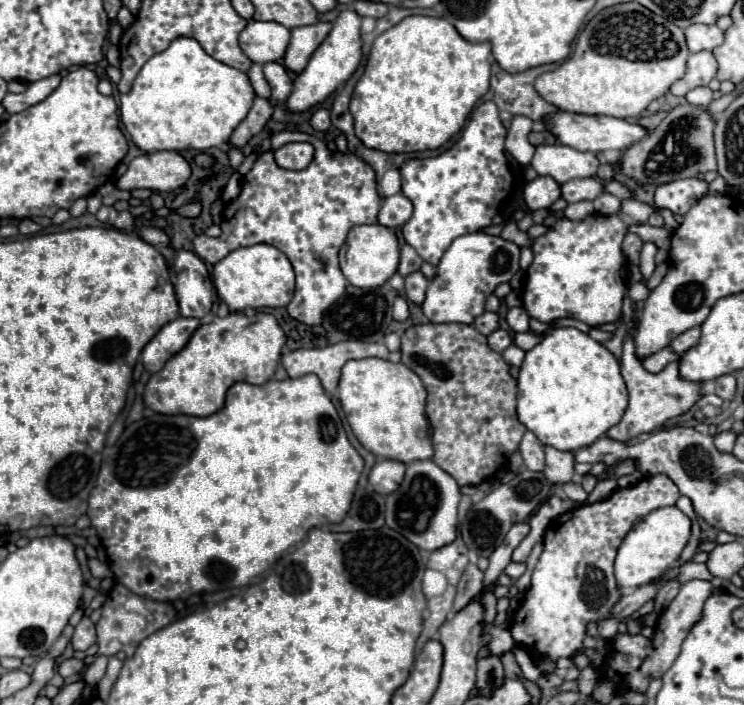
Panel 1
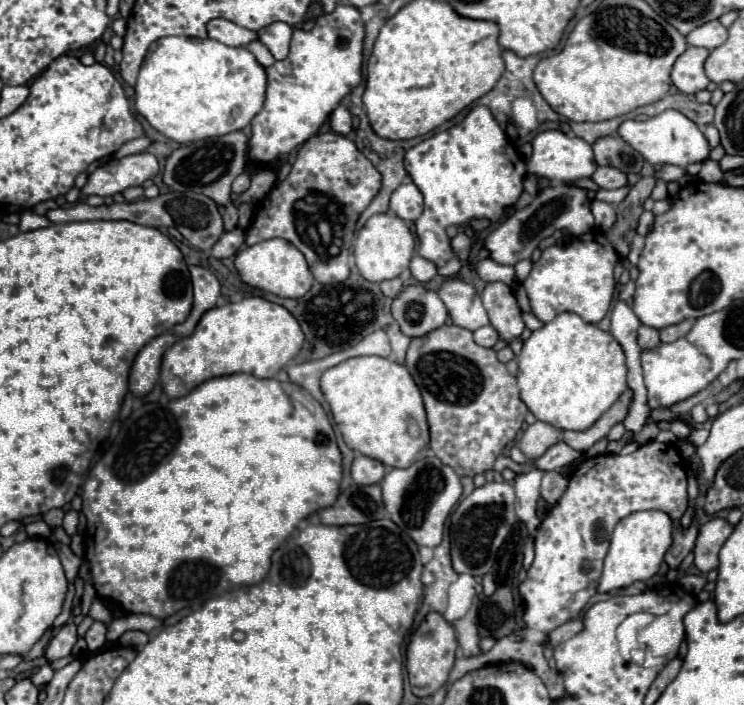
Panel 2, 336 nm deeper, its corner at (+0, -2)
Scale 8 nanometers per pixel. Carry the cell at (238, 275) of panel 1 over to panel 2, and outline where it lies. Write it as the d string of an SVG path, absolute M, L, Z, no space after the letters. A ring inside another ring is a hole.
M268 239L268 241L242 249L236 255L234 265L236 265L236 271L238 271L242 283L268 291L268 293L274 293L278 297L300 299L312 287L312 273L306 265L304 255L292 243L288 243L284 239Z

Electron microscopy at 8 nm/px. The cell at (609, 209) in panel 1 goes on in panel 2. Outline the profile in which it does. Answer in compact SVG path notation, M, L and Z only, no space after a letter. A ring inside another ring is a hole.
M592 201L592 213L596 219L596 227L600 231L608 231L614 221L616 221L616 213L614 213L614 205L604 203L604 201Z

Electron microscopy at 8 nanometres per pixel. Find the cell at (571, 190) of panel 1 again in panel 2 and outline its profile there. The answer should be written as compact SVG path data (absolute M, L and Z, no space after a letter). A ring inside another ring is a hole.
M598 167L592 175L592 181L600 189L620 189L626 185L626 175L614 167Z

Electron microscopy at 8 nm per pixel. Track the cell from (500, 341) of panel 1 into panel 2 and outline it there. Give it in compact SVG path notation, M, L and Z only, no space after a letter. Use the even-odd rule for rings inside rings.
M486 325L486 327L480 327L474 331L474 341L482 347L494 347L498 341L498 333L492 325Z

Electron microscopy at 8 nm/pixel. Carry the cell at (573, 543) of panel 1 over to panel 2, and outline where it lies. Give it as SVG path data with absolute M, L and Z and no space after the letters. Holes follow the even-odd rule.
M650 441L642 445L638 451L630 455L598 455L582 461L574 475L570 477L568 489L562 495L562 499L552 507L548 517L542 521L536 533L534 549L536 549L536 559L532 567L528 569L528 577L524 583L518 585L518 591L524 599L524 621L526 627L542 631L542 633L552 633L552 629L558 629L570 619L576 619L584 605L590 601L590 597L596 595L596 585L600 581L602 573L602 563L608 553L610 537L614 531L614 525L624 519L630 513L644 511L644 509L658 509L670 515L672 521L678 521L682 513L686 511L688 505L688 495L686 495L686 469L682 455L676 445L666 445L658 441Z

